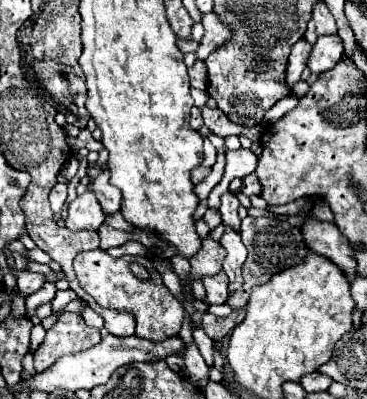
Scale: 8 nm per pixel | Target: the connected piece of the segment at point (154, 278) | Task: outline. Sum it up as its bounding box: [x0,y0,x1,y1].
[75,249,183,341]

